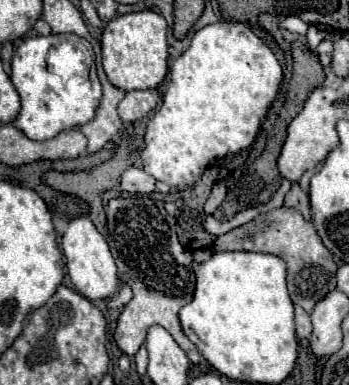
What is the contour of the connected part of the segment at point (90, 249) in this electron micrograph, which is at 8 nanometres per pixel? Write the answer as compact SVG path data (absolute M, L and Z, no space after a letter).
M81 216L69 222L65 234L61 236L61 250L67 260L67 274L73 286L89 300L103 300L117 294L117 266L105 238L97 232L89 216Z

